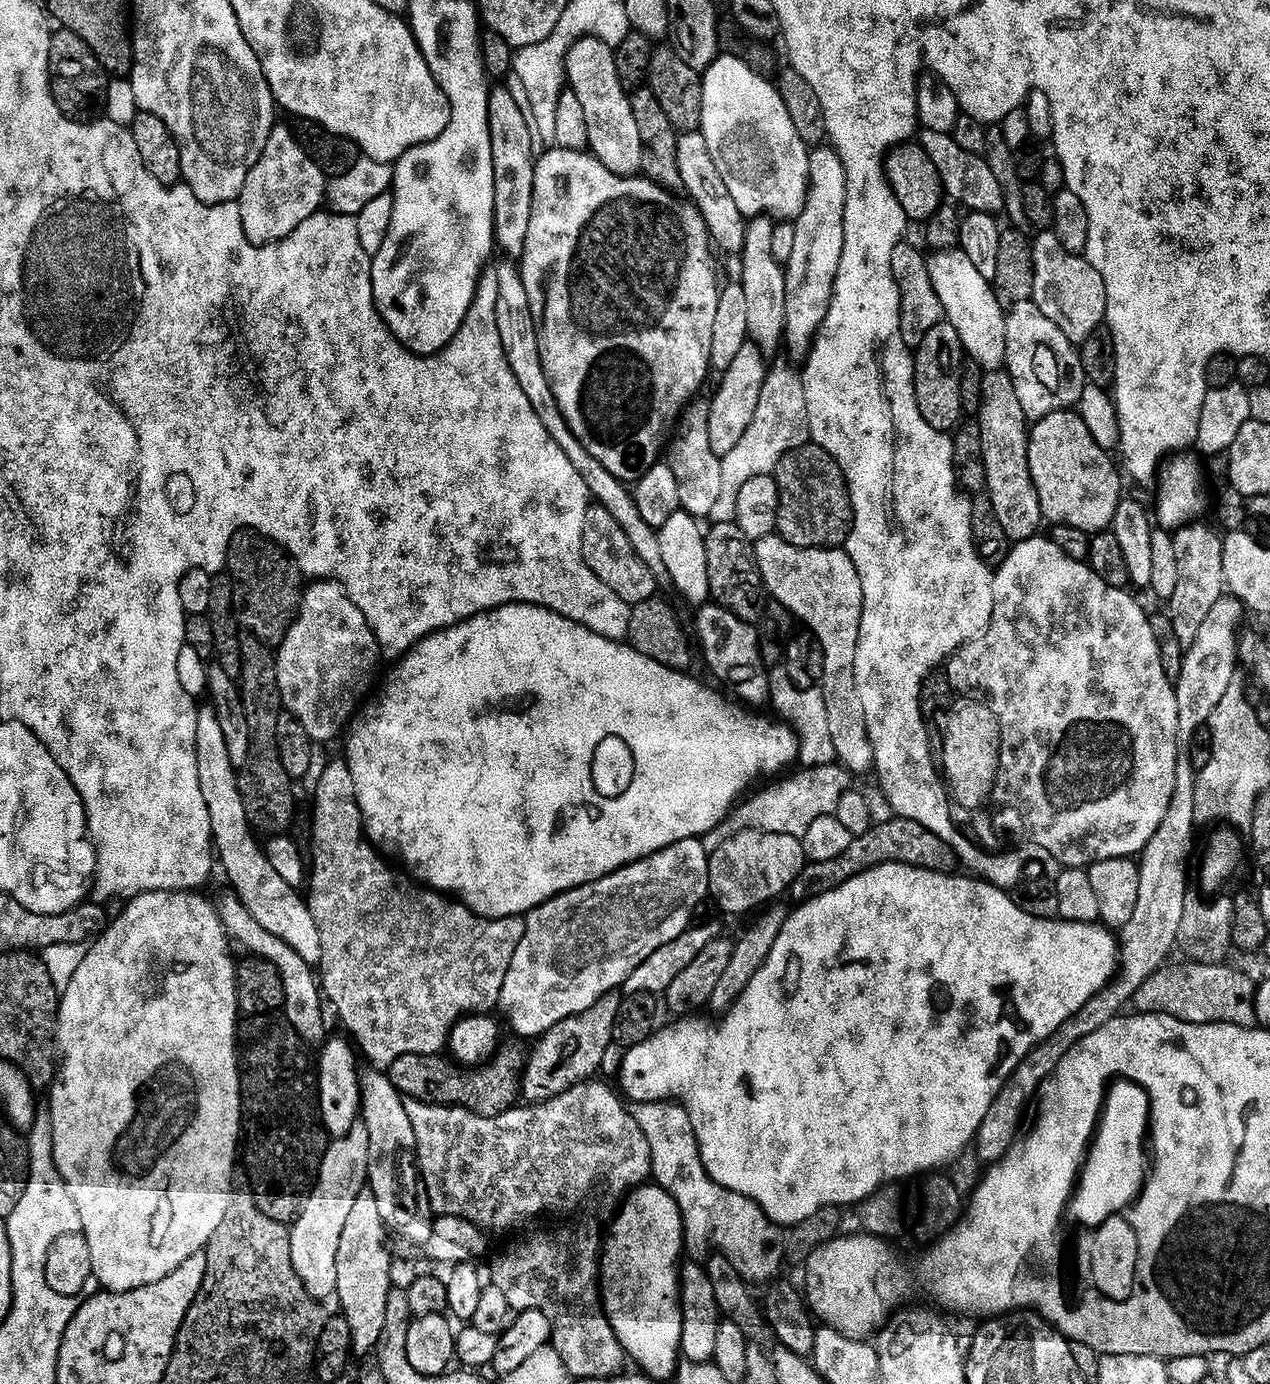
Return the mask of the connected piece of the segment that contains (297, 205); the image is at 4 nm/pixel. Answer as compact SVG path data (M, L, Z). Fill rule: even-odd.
M273 127L266 142L262 158L246 174L246 186L242 186L239 198L244 233L251 244L277 244L286 240L306 218L321 211L326 200L326 177L323 170L312 161L308 151L296 139L291 127Z

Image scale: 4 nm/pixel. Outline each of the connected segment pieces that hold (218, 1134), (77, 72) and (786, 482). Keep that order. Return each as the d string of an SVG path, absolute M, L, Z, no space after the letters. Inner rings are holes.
M196 890L187 892L142 892L138 896L133 896L127 901L128 904L124 908L124 913L117 918L116 921L109 923L103 929L100 941L89 950L84 956L84 961L76 968L76 973L72 976L72 981L68 984L68 989L63 989L62 999L60 1002L60 1015L58 1017L58 1049L64 1055L64 1061L59 1061L58 1071L55 1073L52 1084L52 1137L50 1143L52 1145L52 1161L56 1164L56 1169L59 1170L61 1178L68 1183L69 1190L72 1191L72 1197L76 1200L78 1206L78 1214L80 1215L80 1227L84 1240L90 1246L90 1262L92 1263L92 1275L95 1283L100 1283L101 1289L109 1292L133 1292L139 1288L145 1288L147 1284L154 1282L162 1282L162 1278L166 1278L170 1274L174 1274L174 1270L178 1270L178 1266L182 1266L182 1262L186 1262L194 1254L204 1252L208 1247L210 1238L214 1234L214 1230L218 1230L218 1226L222 1222L222 1218L226 1214L230 1203L230 1193L232 1188L232 1171L235 1170L236 1164L238 1168L238 1149L242 1144L242 1101L240 1098L240 1061L238 1059L238 993L236 991L236 969L237 961L232 961L232 952L228 949L230 945L230 937L224 924L220 920L220 913L217 905L212 904L204 896L199 896L201 893Z
M53 30L50 34L50 94L56 112L60 112L68 124L76 124L76 128L101 128L109 122L118 128L131 125L138 111L131 87L124 82L112 82L116 84L108 88L108 80L110 73L85 40L67 30ZM107 92L108 100L104 97Z
M808 442L780 459L775 470L780 488L780 509L776 523L779 535L799 548L840 548L852 533L852 499L838 462L826 450Z

